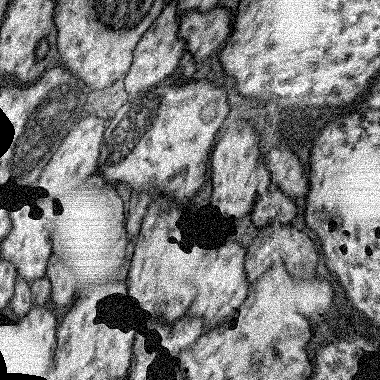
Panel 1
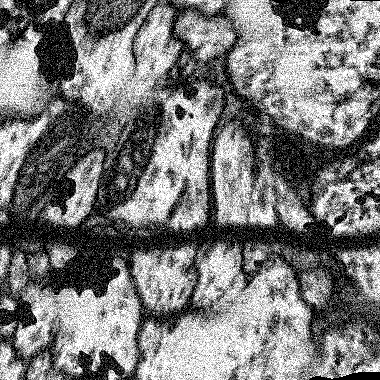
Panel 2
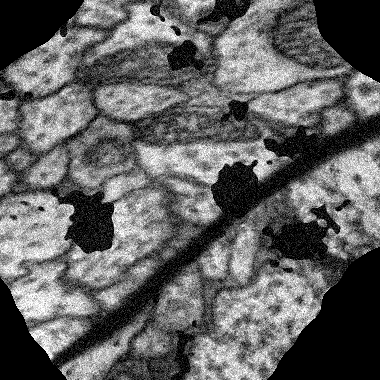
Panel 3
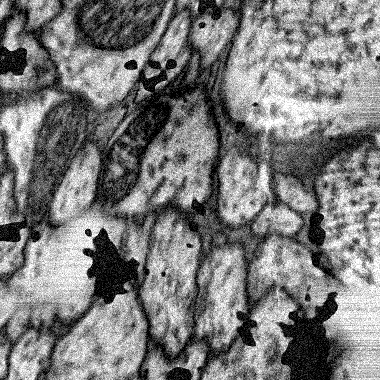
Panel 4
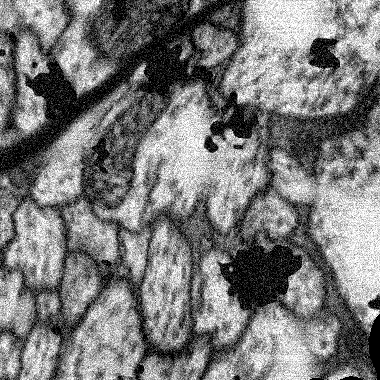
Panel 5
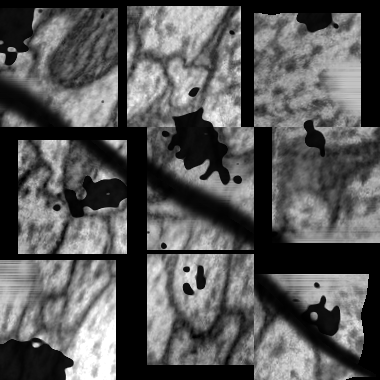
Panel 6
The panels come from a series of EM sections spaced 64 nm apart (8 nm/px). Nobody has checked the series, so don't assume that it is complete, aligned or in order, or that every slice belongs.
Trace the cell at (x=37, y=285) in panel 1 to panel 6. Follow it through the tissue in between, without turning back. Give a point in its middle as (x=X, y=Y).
(x=52, y=311)

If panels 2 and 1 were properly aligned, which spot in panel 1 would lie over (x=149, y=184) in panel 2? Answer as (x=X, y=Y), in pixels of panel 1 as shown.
(x=146, y=158)

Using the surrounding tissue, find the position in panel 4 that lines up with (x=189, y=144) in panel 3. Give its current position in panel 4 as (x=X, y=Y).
(x=141, y=157)

